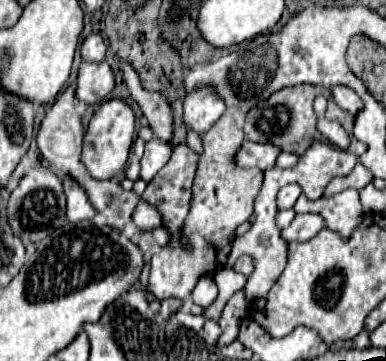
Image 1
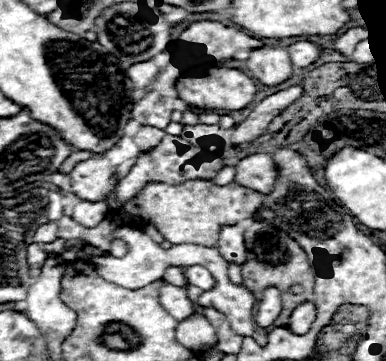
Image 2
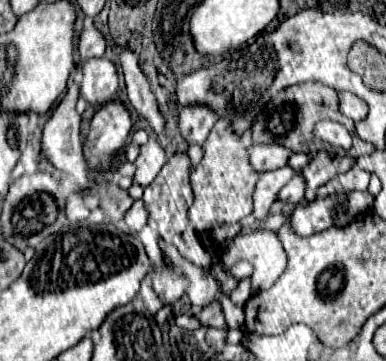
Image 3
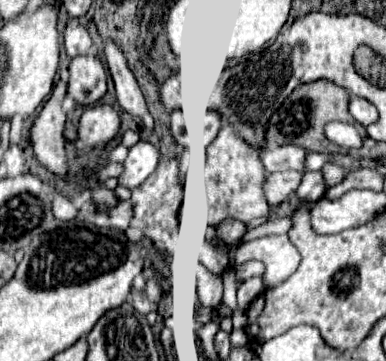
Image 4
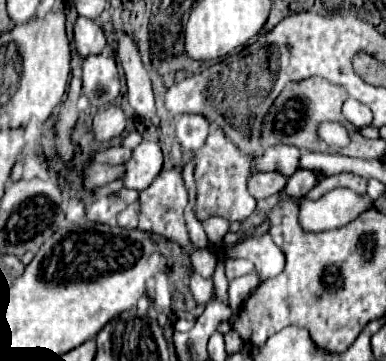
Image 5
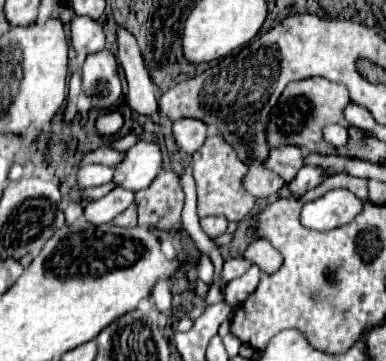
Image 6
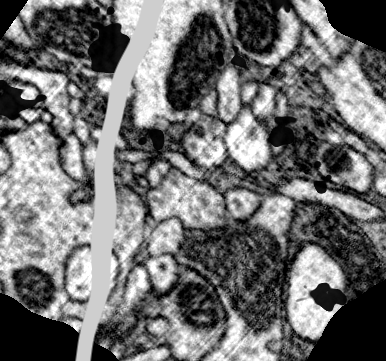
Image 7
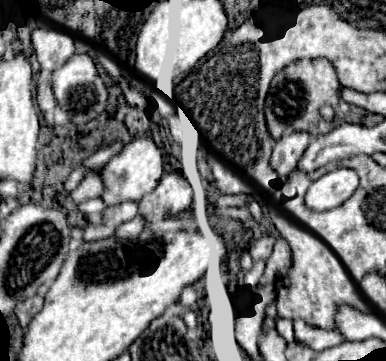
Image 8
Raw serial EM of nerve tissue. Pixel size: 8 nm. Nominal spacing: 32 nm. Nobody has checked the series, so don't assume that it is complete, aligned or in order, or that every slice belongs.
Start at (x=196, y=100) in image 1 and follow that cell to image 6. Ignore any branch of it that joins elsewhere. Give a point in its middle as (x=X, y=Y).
(x=190, y=134)

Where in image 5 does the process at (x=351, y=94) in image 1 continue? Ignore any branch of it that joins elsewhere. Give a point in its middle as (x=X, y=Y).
(x=358, y=114)

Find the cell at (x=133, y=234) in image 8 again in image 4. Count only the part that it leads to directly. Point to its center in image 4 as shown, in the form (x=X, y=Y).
(x=121, y=218)

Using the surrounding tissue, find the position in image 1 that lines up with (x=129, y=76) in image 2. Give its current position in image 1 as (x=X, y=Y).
(x=77, y=221)

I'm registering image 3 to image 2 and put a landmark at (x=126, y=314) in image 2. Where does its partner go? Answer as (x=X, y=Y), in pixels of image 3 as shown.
(x=309, y=274)

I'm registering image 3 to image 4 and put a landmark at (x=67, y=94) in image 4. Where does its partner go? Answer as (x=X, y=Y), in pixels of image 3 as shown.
(x=81, y=94)

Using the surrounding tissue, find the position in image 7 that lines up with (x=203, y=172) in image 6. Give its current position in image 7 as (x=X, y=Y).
(x=203, y=195)

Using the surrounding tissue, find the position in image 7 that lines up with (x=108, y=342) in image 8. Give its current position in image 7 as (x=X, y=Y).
(x=128, y=1)

